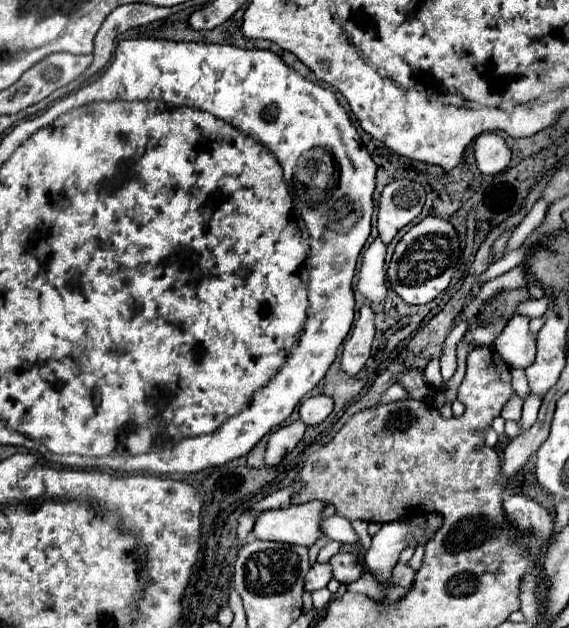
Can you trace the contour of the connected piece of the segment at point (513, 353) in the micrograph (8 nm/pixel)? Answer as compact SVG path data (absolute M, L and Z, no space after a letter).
M513 317L495 339L495 349L509 367L529 367L535 357L535 337L529 333L529 319Z

